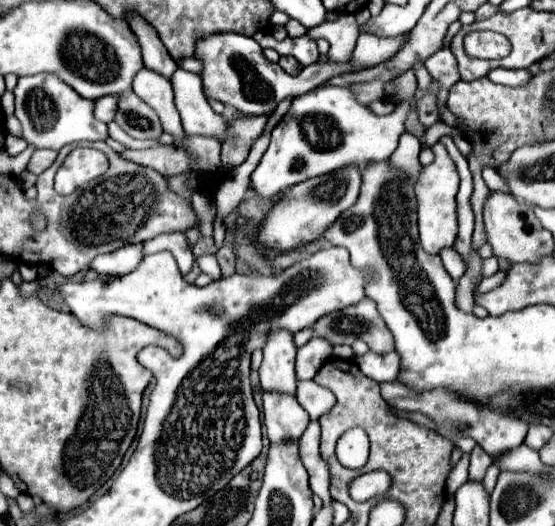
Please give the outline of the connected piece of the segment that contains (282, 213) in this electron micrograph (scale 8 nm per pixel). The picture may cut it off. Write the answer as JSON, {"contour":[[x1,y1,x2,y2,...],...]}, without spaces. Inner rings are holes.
{"contour":[[346,165,338,171,332,171,332,173,326,173,326,175,294,185,268,213,256,237,256,243,260,243,262,247,290,251,304,243,320,239,324,229,334,219,338,219,342,211,346,211,348,207,356,203,358,191,360,191,360,167,358,165]]}

